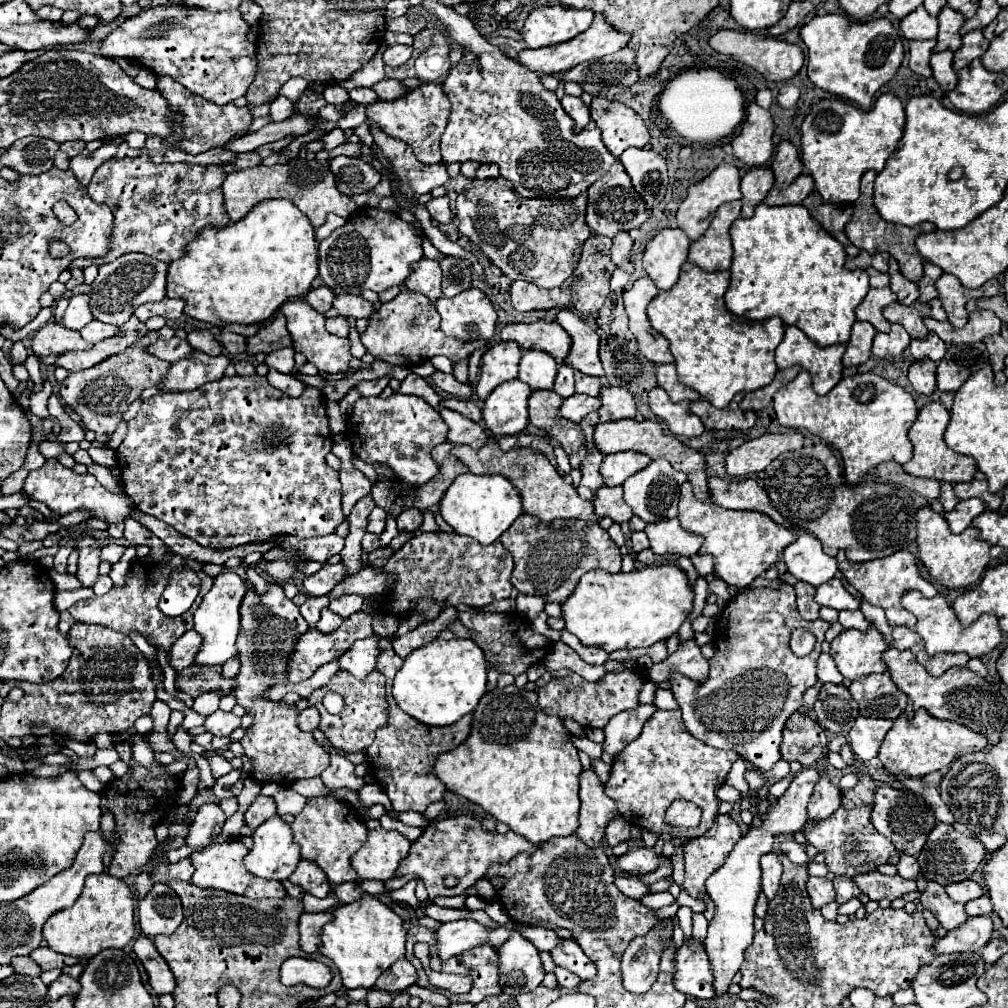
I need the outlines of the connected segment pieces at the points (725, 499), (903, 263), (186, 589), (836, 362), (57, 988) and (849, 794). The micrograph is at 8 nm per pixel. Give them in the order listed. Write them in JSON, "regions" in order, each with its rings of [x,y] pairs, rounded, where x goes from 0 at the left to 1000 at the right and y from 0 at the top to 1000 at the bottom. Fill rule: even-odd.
{"regions":[[[[703,472],[703,496],[717,504],[727,506],[751,506],[761,512],[765,512],[771,520],[779,520],[779,514],[765,502],[759,486],[749,476],[737,476],[737,478],[723,478],[715,476],[711,472]]],[[[858,171],[856,177],[854,177],[854,194],[852,198],[846,202],[846,214],[842,218],[842,222],[838,224],[838,230],[840,230],[840,236],[852,246],[852,248],[858,248],[862,252],[870,252],[870,250],[882,250],[890,260],[892,260],[892,266],[894,266],[894,272],[904,278],[904,280],[910,280],[914,274],[916,274],[916,256],[912,254],[912,250],[908,248],[908,236],[914,232],[914,228],[917,231],[925,230],[929,228],[929,224],[926,221],[918,220],[914,224],[906,224],[906,226],[900,226],[900,224],[890,224],[890,222],[882,222],[878,220],[872,210],[868,208],[866,204],[866,179],[868,179],[868,171]]],[[[178,563],[170,569],[170,575],[158,595],[158,603],[166,611],[180,611],[189,603],[198,585],[198,574],[186,563]]],[[[781,323],[777,339],[771,345],[769,359],[775,367],[787,361],[797,363],[807,375],[807,387],[818,393],[834,377],[836,349],[838,341],[816,345],[805,339],[791,323]]],[[[61,966],[53,976],[49,976],[49,984],[47,984],[47,990],[49,992],[57,992],[61,988],[74,988],[78,984],[78,972],[66,968],[66,966]]],[[[850,764],[852,768],[852,778],[844,784],[836,784],[836,798],[834,802],[824,808],[822,812],[818,812],[816,815],[809,815],[809,819],[805,819],[805,823],[797,823],[801,835],[805,835],[814,847],[818,847],[818,857],[822,861],[822,865],[826,865],[828,869],[850,869],[850,867],[858,867],[858,865],[866,865],[876,857],[890,857],[894,847],[888,843],[888,839],[876,831],[868,819],[862,813],[862,798],[864,798],[864,788],[868,786],[868,776],[864,774],[864,770],[858,764]],[[854,837],[854,839],[848,839]],[[848,841],[856,841],[856,845],[862,847],[860,855],[854,855],[850,859],[846,859],[842,855],[844,847]]]]}

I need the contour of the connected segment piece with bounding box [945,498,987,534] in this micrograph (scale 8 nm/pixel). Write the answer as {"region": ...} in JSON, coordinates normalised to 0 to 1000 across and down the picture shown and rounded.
{"region":[[[971,494],[951,496],[949,502],[947,502],[943,508],[938,508],[938,516],[939,516],[939,520],[941,520],[941,526],[943,526],[945,530],[951,530],[951,528],[955,528],[955,526],[963,520],[963,516],[965,516],[967,512],[971,512],[971,510],[977,508],[977,506],[979,506],[979,502],[977,502],[977,498],[973,498]]]}

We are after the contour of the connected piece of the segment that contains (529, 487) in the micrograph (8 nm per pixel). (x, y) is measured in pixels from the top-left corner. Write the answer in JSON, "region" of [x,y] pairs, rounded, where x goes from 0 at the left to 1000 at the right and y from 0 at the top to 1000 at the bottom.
{"region":[[[489,437],[483,442],[469,446],[465,442],[451,442],[449,450],[465,462],[469,470],[499,470],[515,486],[519,496],[519,510],[535,514],[539,520],[545,520],[551,514],[574,514],[580,518],[592,518],[594,514],[588,508],[588,498],[574,494],[572,486],[561,478],[561,474],[547,462],[547,458],[527,444],[509,444],[499,448]]]}

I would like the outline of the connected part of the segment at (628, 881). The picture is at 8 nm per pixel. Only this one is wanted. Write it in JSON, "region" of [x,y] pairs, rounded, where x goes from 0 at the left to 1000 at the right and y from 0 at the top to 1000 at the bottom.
{"region":[[[610,869],[610,879],[620,887],[620,889],[624,889],[624,891],[628,891],[628,893],[634,893],[636,889],[640,889],[640,887],[644,887],[644,879],[640,879],[640,877],[636,877],[632,871],[628,871],[628,869]]]}

